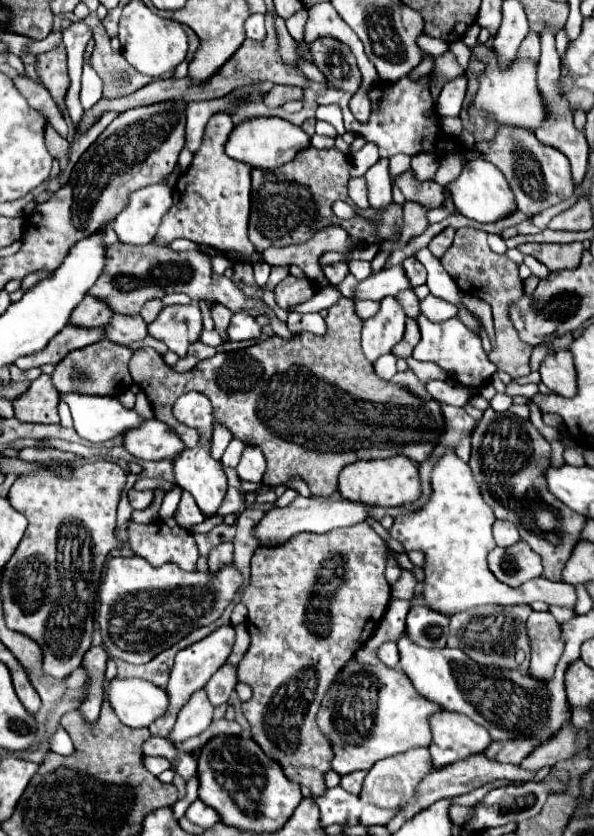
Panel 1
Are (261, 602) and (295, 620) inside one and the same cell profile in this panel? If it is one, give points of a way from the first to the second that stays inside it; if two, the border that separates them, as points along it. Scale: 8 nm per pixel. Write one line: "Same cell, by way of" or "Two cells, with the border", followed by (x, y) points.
Same cell, by way of (269, 606)

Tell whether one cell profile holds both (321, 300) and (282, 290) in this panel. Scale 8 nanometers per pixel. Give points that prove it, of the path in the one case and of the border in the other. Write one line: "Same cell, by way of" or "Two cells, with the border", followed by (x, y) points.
Two cells, with the border (288, 310), (292, 309), (292, 307), (296, 307), (310, 300), (315, 295), (317, 290), (319, 290), (320, 287)

